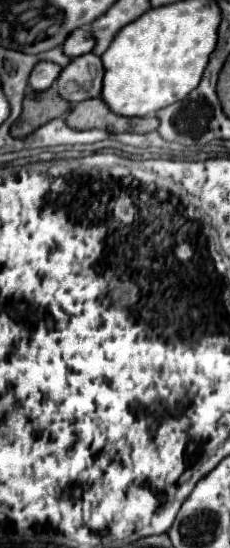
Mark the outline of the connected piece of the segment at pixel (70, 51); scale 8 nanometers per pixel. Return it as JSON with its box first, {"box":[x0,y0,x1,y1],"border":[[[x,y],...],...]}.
{"box":[63,29,95,57],"border":[[[75,29],[69,37],[67,37],[67,43],[63,45],[63,51],[65,51],[65,55],[67,57],[81,57],[81,55],[87,55],[87,53],[91,53],[93,51],[93,47],[95,47],[95,37],[93,37],[93,33],[91,33],[91,29],[87,31],[87,29]]]}

